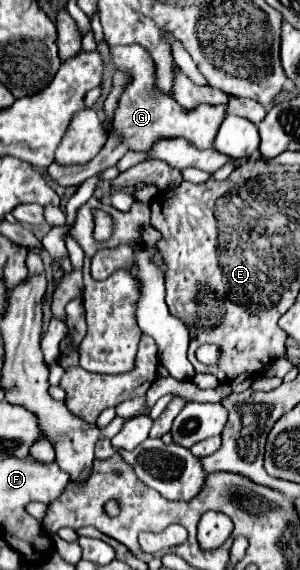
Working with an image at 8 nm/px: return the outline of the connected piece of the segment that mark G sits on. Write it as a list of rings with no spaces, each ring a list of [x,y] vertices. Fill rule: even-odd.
[[[138,43],[128,47],[112,47],[110,53],[116,63],[116,69],[124,69],[132,75],[132,83],[126,87],[124,95],[120,97],[116,117],[114,117],[114,131],[110,133],[104,149],[86,165],[62,167],[58,163],[52,163],[48,167],[48,175],[62,187],[80,185],[94,173],[106,170],[106,167],[115,166],[122,158],[122,145],[134,151],[148,151],[156,139],[186,137],[196,147],[208,149],[212,147],[218,127],[226,117],[228,105],[200,105],[200,107],[194,107],[192,111],[184,111],[184,107],[180,107],[172,97],[164,95],[164,91],[156,87],[156,63],[152,63],[152,57],[148,55],[148,51],[144,51],[144,47],[140,47]]]

